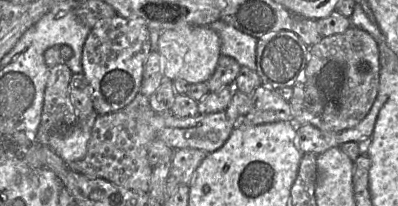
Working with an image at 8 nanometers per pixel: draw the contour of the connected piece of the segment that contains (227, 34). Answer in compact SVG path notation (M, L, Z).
M221 20L209 24L208 27L216 31L220 37L221 55L232 57L241 66L245 66L253 71L256 70L256 47L258 39L241 32Z

